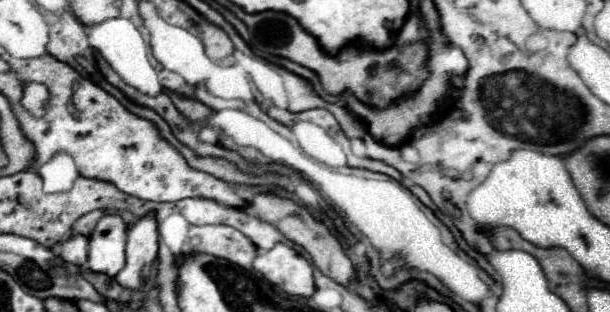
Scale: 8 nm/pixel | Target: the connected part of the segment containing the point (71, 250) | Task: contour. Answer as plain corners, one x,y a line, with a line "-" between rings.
70,236
58,244
54,244
54,254
72,262
76,266
84,266
88,260
88,238
86,236

